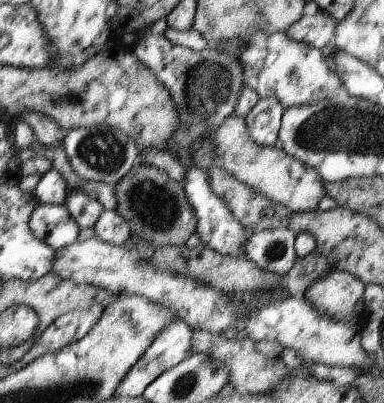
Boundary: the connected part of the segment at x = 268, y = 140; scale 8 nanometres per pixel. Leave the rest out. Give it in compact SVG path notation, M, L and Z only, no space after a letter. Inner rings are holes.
M274 97L260 98L259 102L251 108L244 122L248 134L258 146L279 145L278 133L283 112L281 102Z

